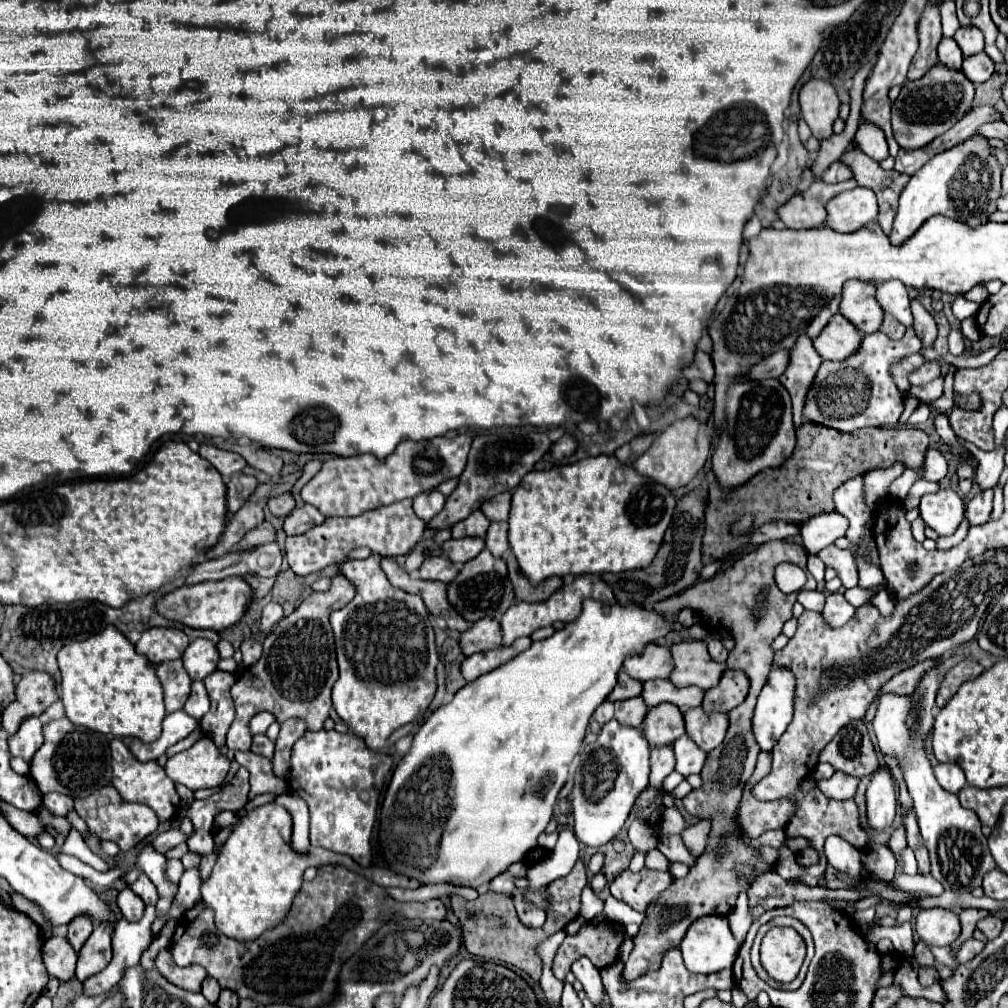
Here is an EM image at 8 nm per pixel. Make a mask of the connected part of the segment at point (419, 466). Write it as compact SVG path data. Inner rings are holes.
M458 434L454 438L434 438L434 440L426 440L426 442L400 442L396 446L396 450L386 456L384 460L374 458L374 454L362 454L362 456L350 456L350 458L330 458L322 464L320 472L302 488L300 496L306 504L316 506L326 518L330 516L360 516L362 512L374 510L378 506L388 506L392 502L404 500L404 498L414 498L420 492L426 490L434 490L438 484L456 478L462 474L462 470L466 468L466 460L468 460L468 450L472 444L472 436L470 434Z

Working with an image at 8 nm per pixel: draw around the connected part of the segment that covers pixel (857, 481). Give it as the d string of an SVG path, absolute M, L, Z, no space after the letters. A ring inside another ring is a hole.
M858 476L858 478L852 478L852 480L844 482L834 492L836 512L840 512L842 516L846 516L850 520L850 528L848 528L846 538L850 540L852 546L858 546L862 542L862 536L870 534L864 528L864 522L870 518L870 508L864 504L862 484L864 484L864 478Z

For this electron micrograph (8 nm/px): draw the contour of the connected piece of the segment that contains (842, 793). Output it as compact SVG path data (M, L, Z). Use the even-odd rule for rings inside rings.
M834 772L834 776L830 780L820 780L818 782L818 788L828 798L834 798L834 800L850 800L856 794L858 782L860 782L858 778L852 778L852 776L844 774L844 772Z

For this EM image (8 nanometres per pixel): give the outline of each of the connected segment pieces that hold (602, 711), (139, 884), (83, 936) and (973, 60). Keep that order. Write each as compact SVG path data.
M604 700L604 702L596 708L596 712L594 712L594 720L596 720L598 724L606 724L608 720L612 720L612 716L614 716L614 704L608 702L608 700Z
M140 874L138 880L130 888L144 900L144 904L156 904L156 900L158 900L156 886L150 882L150 878L146 874Z
M78 916L78 918L74 918L74 922L68 924L66 940L68 940L68 942L72 944L72 948L78 952L78 950L84 946L84 942L88 940L88 936L90 936L92 930L94 930L94 926L88 922L88 918Z
M982 52L982 54L974 54L964 58L962 62L962 72L974 82L974 84L982 84L986 82L992 72L994 72L994 62Z

